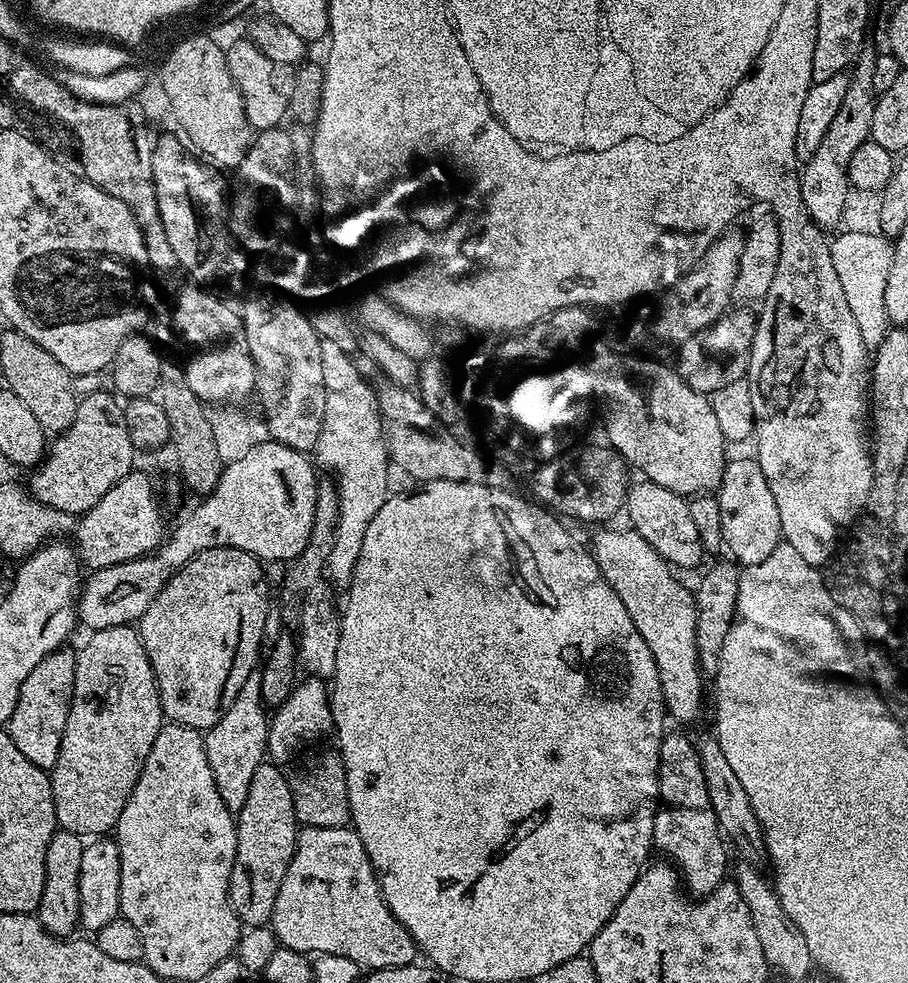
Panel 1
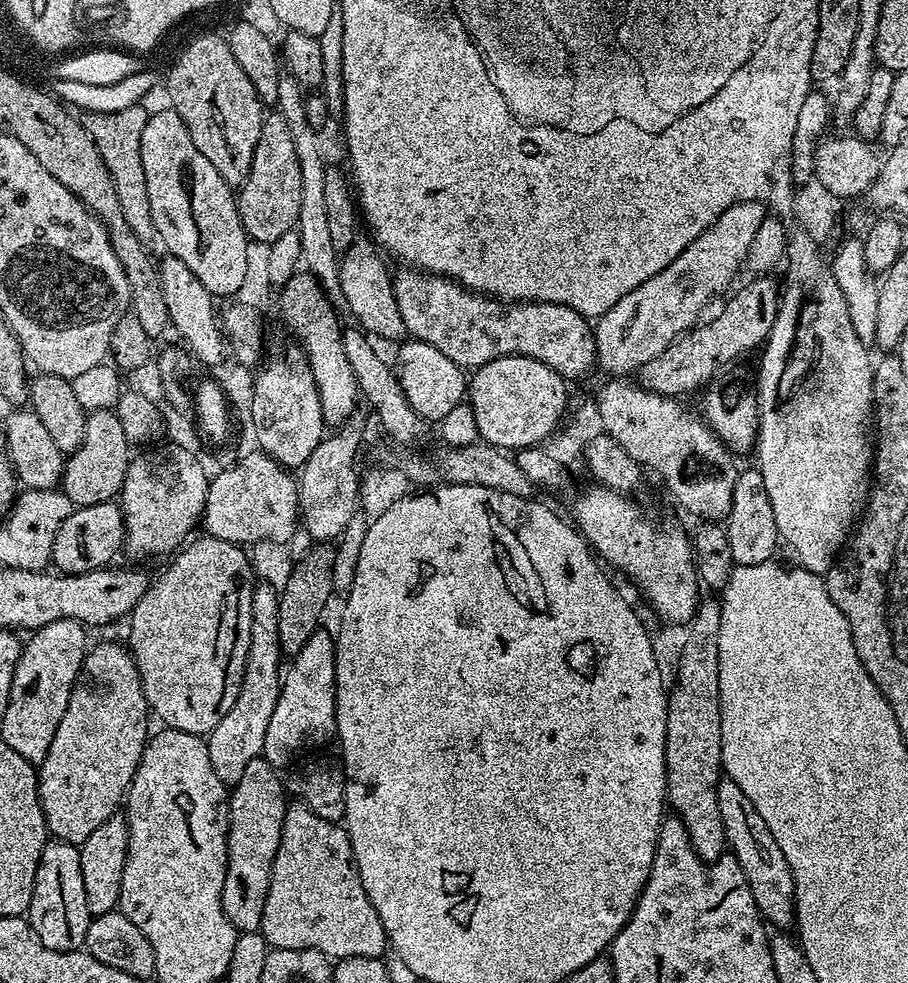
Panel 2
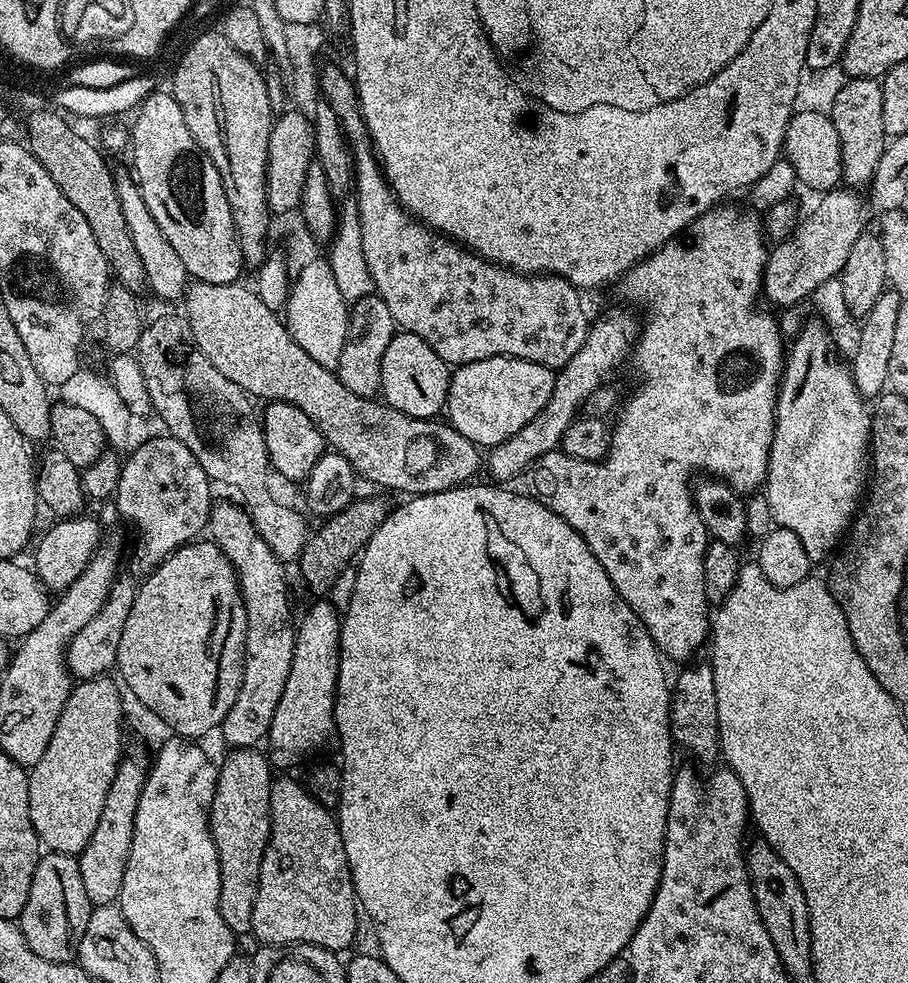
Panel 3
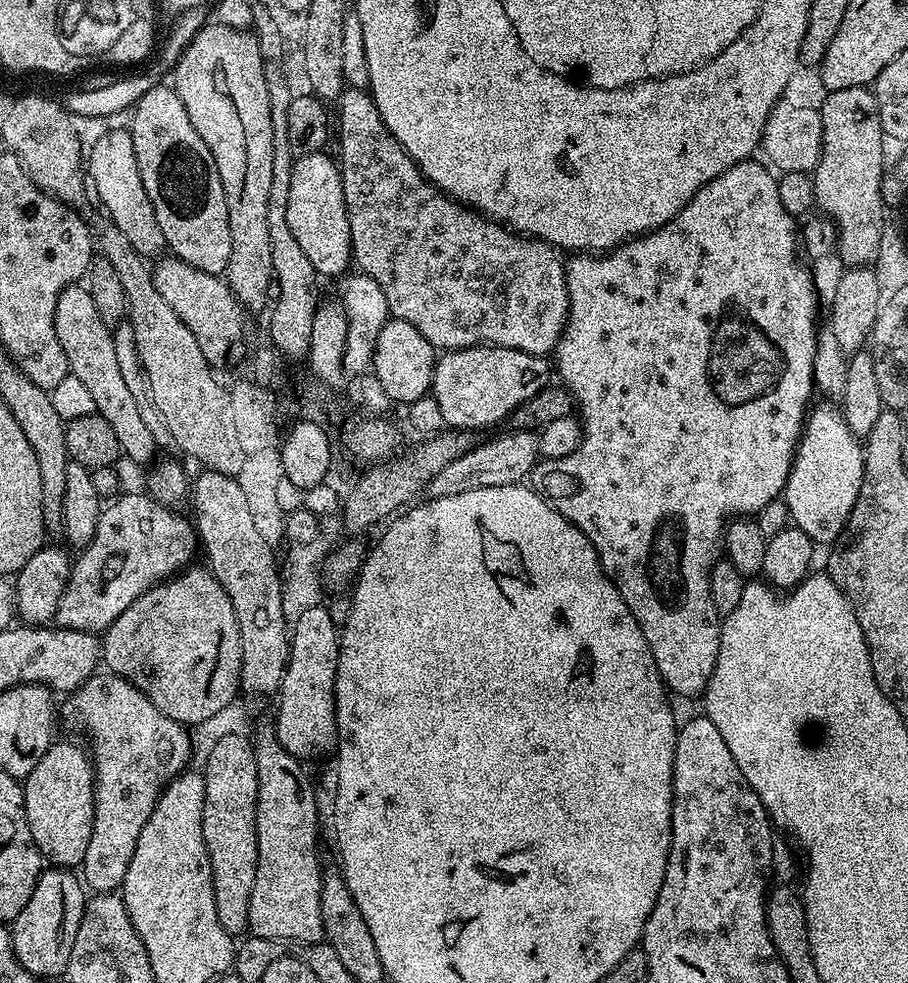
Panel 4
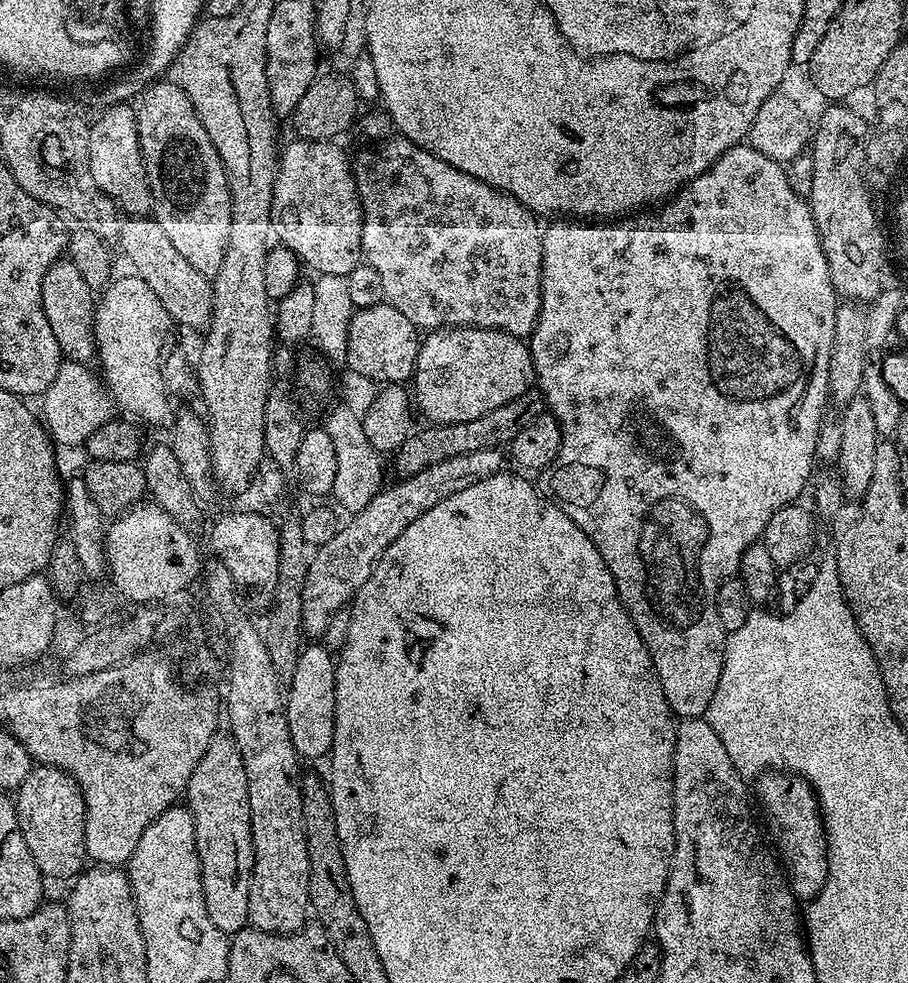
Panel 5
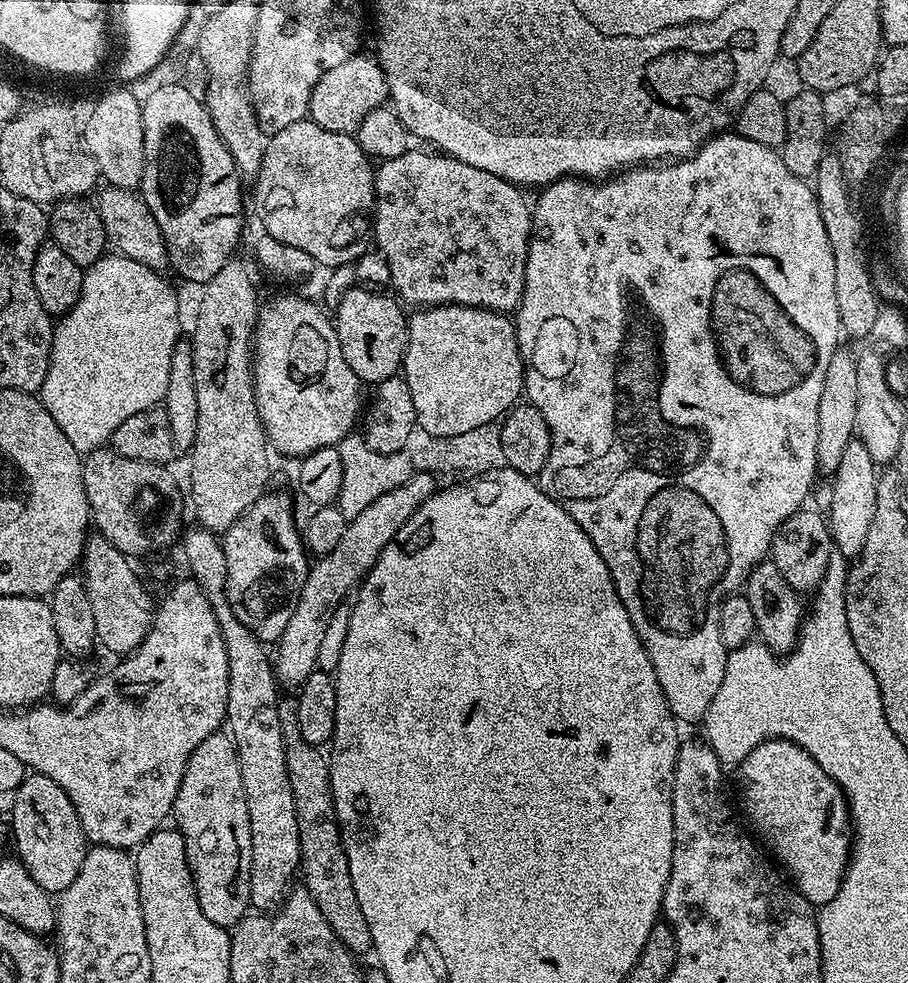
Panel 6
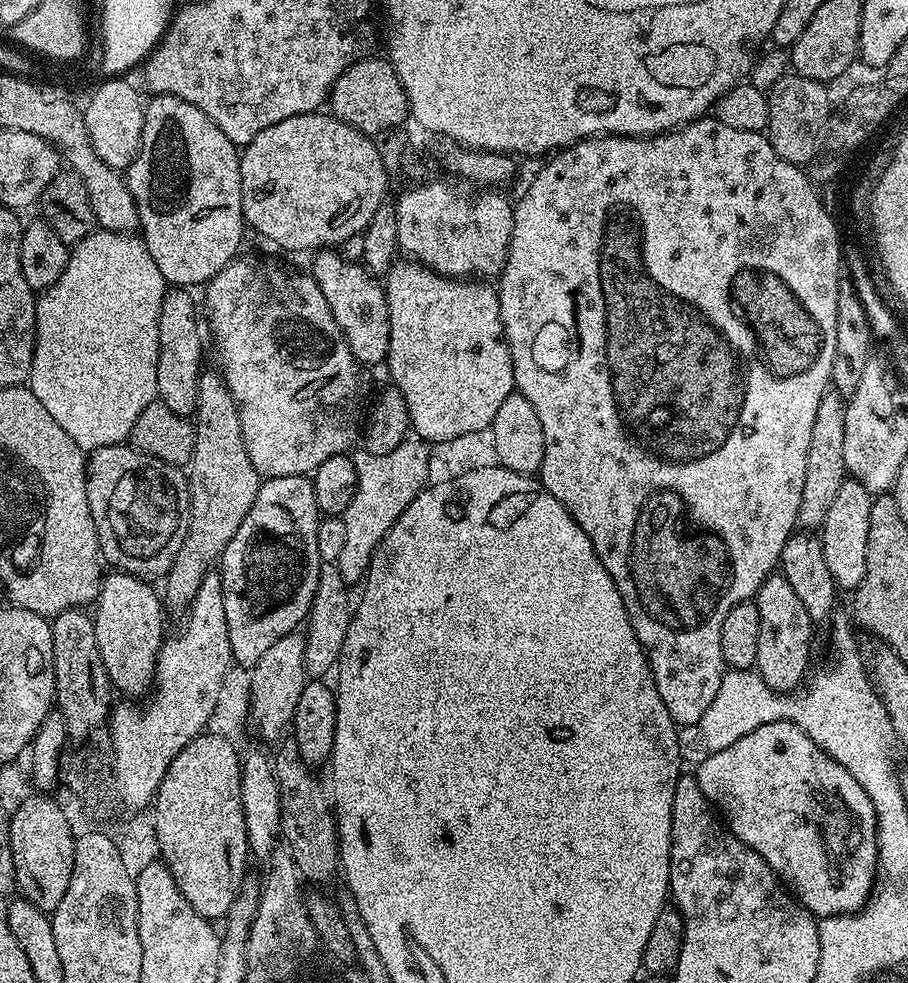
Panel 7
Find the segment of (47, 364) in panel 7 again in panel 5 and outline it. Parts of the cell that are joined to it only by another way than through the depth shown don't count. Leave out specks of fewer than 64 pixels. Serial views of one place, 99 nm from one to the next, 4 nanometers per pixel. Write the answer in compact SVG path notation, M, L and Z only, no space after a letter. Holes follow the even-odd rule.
M117 275L98 296L94 329L98 365L104 371L109 394L126 411L133 412L128 414L141 416L148 424L167 425L173 419L174 407L164 384L164 343L168 340L168 331L174 328L174 321L140 276L127 275ZM65 359L58 370L58 378L54 378L54 382L50 382L50 386L44 391L42 423L57 445L65 444L68 448L76 448L79 444L80 447L87 445L90 434L94 434L94 430L98 430L98 426L102 426L107 420L113 419L112 400L90 369L88 364Z

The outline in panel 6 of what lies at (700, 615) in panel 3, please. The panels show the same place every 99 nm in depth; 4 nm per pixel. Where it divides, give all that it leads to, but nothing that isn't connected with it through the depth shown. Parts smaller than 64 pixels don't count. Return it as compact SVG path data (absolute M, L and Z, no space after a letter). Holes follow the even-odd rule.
M725 130L725 131L723 131L723 132L721 132L721 133L719 133L719 134L717 134L717 135L715 135L715 136L711 136L711 137L710 137L710 139L709 139L709 140L705 140L705 141L704 141L704 144L703 144L703 145L702 145L702 147L701 147L701 148L700 148L700 149L698 149L698 150L697 150L697 151L696 151L696 152L693 152L693 153L692 153L692 155L690 155L690 156L686 156L686 157L684 157L684 159L682 159L682 160L677 160L677 161L675 161L675 162L656 162L656 163L653 163L653 164L652 164L652 165L651 165L651 166L633 166L633 167L631 167L631 168L629 168L629 169L627 169L627 170L625 170L625 171L623 171L623 172L621 172L621 173L619 173L619 174L616 174L616 175L613 175L613 176L612 176L612 177L611 177L611 178L608 178L608 179L605 179L605 180L604 180L604 181L603 181L603 182L585 182L585 181L584 181L584 180L583 180L583 179L580 179L580 178L577 178L577 177L575 177L575 176L566 176L566 177L564 177L564 179L562 179L562 180L556 180L556 181L554 181L554 183L553 183L553 184L545 184L545 185L543 185L543 187L541 187L541 188L540 188L540 189L539 189L539 192L540 192L540 197L538 197L538 198L537 198L537 200L534 200L534 203L533 203L533 204L532 204L532 205L531 205L531 210L532 210L532 233L531 233L531 234L530 234L530 236L529 236L529 238L528 238L528 253L527 253L527 254L526 254L526 278L525 278L525 279L524 279L524 289L523 289L523 290L522 290L522 298L521 298L521 299L520 299L520 307L519 307L519 308L517 308L517 309L516 309L516 311L515 311L515 313L514 313L514 323L515 323L515 326L516 326L516 337L517 337L517 338L518 338L518 350L519 350L519 351L520 351L520 357L521 357L521 358L522 358L522 362L523 362L523 363L524 363L524 390L523 390L523 395L524 395L524 396L525 396L525 397L526 397L526 400L527 400L527 403L529 403L529 404L532 404L532 405L533 405L533 406L535 406L535 408L536 408L536 409L537 409L537 410L538 410L538 411L539 411L539 412L540 412L540 413L541 413L541 414L542 414L542 418L546 418L546 422L547 422L547 423L548 423L548 428L549 428L549 430L550 430L550 431L552 431L552 445L551 445L551 446L550 446L550 454L549 454L549 455L548 455L548 457L547 457L547 458L546 458L546 466L545 466L545 467L544 467L544 468L543 468L543 469L542 469L542 471L540 471L540 474L539 474L539 477L538 477L538 483L539 483L539 485L540 485L540 489L542 489L542 490L543 490L543 491L544 491L544 492L545 492L545 493L546 493L546 494L547 494L547 495L548 495L548 496L549 496L549 497L550 497L550 498L554 498L554 502L558 502L558 506L562 506L562 507L563 507L563 508L564 508L564 509L565 509L565 510L566 510L566 514L570 514L570 518L574 518L574 522L578 522L578 526L582 526L582 530L583 530L583 531L584 531L584 532L585 532L585 533L586 533L586 534L587 534L587 536L588 536L588 537L589 537L589 538L590 538L590 542L594 542L594 546L595 546L595 547L596 547L596 549L597 549L597 550L598 550L598 554L602 554L602 562L606 562L606 566L607 566L607 567L608 567L608 569L609 569L609 570L610 570L610 578L611 578L611 579L612 579L612 581L613 581L613 582L614 582L614 586L615 586L615 587L616 587L616 589L617 589L617 590L618 590L618 598L622 598L622 606L626 606L626 614L630 614L630 622L634 622L634 630L635 630L635 631L636 631L636 633L637 633L637 634L638 634L638 638L639 638L639 639L640 639L640 641L641 641L641 642L642 642L642 646L643 646L643 647L644 647L644 649L645 649L645 650L646 650L646 654L647 654L647 655L648 655L648 657L649 657L649 658L650 658L650 662L651 662L651 663L652 663L652 665L653 665L653 666L654 666L654 674L658 674L658 686L662 686L662 694L663 694L663 695L664 695L664 697L665 697L665 698L666 698L666 702L667 702L667 703L668 703L668 705L669 705L669 706L670 706L670 710L671 710L671 711L672 711L672 715L673 715L673 716L675 716L675 717L676 717L676 719L677 719L677 721L679 721L679 723L680 723L680 724L681 724L681 725L684 725L684 724L696 724L696 725L699 725L699 724L700 724L700 723L701 723L701 721L703 721L703 719L704 719L704 715L705 715L705 714L706 714L706 710L710 710L710 702L714 702L714 694L718 694L718 686L722 686L722 678L723 678L723 677L724 677L724 675L725 675L725 674L726 674L726 662L727 662L727 661L728 661L728 652L727 652L727 651L726 651L726 649L725 649L725 647L724 647L724 643L723 643L723 642L722 642L722 638L721 638L721 637L720 637L720 635L719 635L719 634L718 634L718 614L717 614L717 613L716 613L716 609L717 609L717 608L719 608L719 606L720 606L720 604L721 604L721 603L722 603L722 602L723 602L723 600L724 600L724 599L726 599L726 598L727 598L727 597L728 597L728 596L731 596L731 595L733 595L733 593L735 593L735 592L736 592L736 591L737 591L737 589L739 589L739 588L740 588L740 587L741 587L741 585L743 585L743 584L744 584L744 583L745 583L745 581L747 581L747 579L748 579L748 576L749 576L749 575L750 575L750 573L751 573L751 572L752 572L752 569L753 569L753 568L755 568L755 567L756 567L756 565L757 565L757 564L759 564L759 563L760 563L760 561L761 561L761 560L763 560L763 559L765 559L765 557L767 557L767 556L768 556L768 555L769 555L769 553L771 553L771 551L772 551L772 539L773 539L773 538L774 538L774 534L775 534L775 533L776 533L776 531L777 531L777 530L778 530L778 526L782 526L782 522L786 522L786 518L790 518L790 514L794 514L794 513L795 513L795 512L799 512L799 511L801 511L801 509L803 509L803 508L804 508L804 507L805 507L805 504L804 504L804 499L806 499L806 498L807 498L807 496L808 496L808 491L810 491L810 490L811 490L811 488L812 488L812 483L814 483L814 482L815 482L815 480L816 480L816 476L817 476L817 477L818 477L818 469L817 469L817 467L816 467L816 447L817 447L817 446L818 446L818 398L822 398L822 382L823 382L823 381L824 381L824 379L825 379L825 378L826 378L826 365L828 365L828 364L829 364L829 362L830 362L830 358L834 358L834 354L835 354L835 353L836 353L836 350L837 350L837 347L838 347L838 345L839 345L839 344L840 344L840 343L841 343L841 340L842 340L842 333L841 333L841 330L840 330L840 319L839 319L839 318L838 318L838 302L837 302L837 301L836 301L836 300L835 300L835 299L834 299L834 250L830 250L830 238L826 238L826 226L825 226L825 225L824 225L824 223L823 223L823 222L822 222L822 214L821 214L821 213L820 213L820 207L819 207L819 206L818 206L818 202L817 202L817 201L816 201L816 193L815 193L815 191L814 191L814 188L813 188L813 185L812 185L812 184L811 184L811 183L809 183L809 181L808 181L808 180L807 180L807 179L805 179L805 177L802 177L802 176L799 176L799 175L798 175L798 174L790 174L790 170L789 170L789 169L788 169L788 167L786 167L786 162L782 162L782 158L781 158L781 157L780 157L780 154L779 154L779 151L777 151L777 149L776 149L776 148L775 148L775 147L768 147L768 146L766 146L766 145L762 145L762 143L761 143L761 142L754 142L754 141L752 141L752 140L751 140L751 139L750 139L750 138L746 138L746 137L742 137L742 136L740 136L740 135L739 135L739 133L738 133L738 132L737 132L737 131L735 131L735 130Z

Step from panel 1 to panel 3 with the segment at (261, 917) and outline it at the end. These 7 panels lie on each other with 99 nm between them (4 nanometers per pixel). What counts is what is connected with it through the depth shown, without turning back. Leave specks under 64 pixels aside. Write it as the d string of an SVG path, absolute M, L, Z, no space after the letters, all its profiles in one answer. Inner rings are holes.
M259 747L238 748L227 753L224 761L219 761L216 774L214 802L208 815L208 825L218 850L220 863L220 893L218 910L222 910L222 919L230 926L233 934L251 933L254 918L254 898L258 894L258 874L262 870L262 854L270 838L270 790L274 779L274 769L265 753Z

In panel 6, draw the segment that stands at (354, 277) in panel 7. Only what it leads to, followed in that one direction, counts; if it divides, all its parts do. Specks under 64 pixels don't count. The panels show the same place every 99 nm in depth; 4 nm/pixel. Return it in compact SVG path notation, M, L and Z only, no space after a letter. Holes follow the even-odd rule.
M353 286L345 289L334 304L336 306L334 323L338 342L342 346L342 358L346 362L346 366L350 366L350 370L354 370L356 377L369 386L378 385L384 379L397 375L404 362L404 351L408 341L408 316L406 312L403 312L405 309L402 307L401 301L389 296L383 291L372 291L361 286Z

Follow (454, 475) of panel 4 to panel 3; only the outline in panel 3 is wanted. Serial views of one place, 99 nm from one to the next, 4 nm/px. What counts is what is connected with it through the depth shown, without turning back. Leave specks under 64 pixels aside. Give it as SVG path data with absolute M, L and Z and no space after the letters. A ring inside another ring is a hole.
M616 310L597 321L595 319L589 327L582 350L578 350L578 354L574 354L574 358L570 358L570 362L566 362L566 366L562 366L555 373L556 381L550 402L546 402L546 406L542 406L542 410L538 410L538 414L534 414L534 418L526 422L526 426L522 426L518 434L514 434L514 438L506 438L506 442L494 446L487 453L486 472L493 476L491 479L496 482L508 482L504 480L512 480L515 476L523 477L533 462L542 458L542 454L557 451L566 430L581 415L589 395L611 377L608 375L627 356L629 359L637 339L637 319L635 322L633 316L626 312Z

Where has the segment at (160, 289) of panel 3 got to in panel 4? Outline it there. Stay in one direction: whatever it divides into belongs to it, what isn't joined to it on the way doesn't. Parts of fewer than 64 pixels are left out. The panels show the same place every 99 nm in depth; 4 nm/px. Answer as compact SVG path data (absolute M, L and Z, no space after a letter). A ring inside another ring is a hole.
M116 128L105 137L99 138L87 153L86 176L90 181L91 191L92 188L96 191L101 206L108 211L113 226L120 231L117 233L128 240L130 246L134 246L138 255L145 258L159 257L166 248L164 235L162 226L158 226L150 194L146 194L146 186L142 186L142 174L138 170L138 158L134 154L131 131Z

